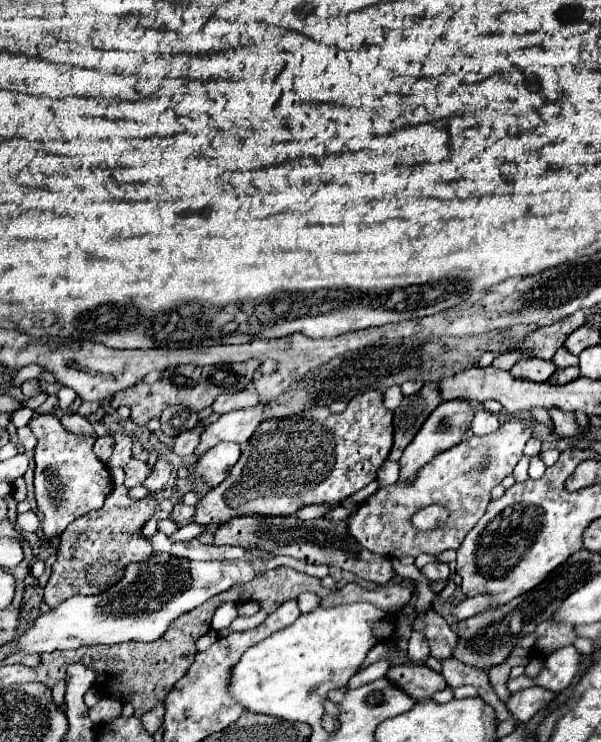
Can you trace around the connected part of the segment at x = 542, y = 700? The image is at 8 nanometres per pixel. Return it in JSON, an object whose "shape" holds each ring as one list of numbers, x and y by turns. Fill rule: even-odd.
{"shape":[[534,686,534,688,520,690,520,692,516,692,516,694,510,694,504,704,506,704,508,712,510,712,516,720,526,722,526,720,530,720,538,710,544,710,554,696,556,696,556,694,552,694,550,690,544,690,544,688]]}

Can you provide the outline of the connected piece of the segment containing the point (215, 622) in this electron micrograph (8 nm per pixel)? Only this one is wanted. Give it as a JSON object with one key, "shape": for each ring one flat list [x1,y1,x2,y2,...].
{"shape":[[234,602,222,604,222,606,216,610,214,618,212,618,212,630,218,632,218,630,228,628,236,616,238,616,238,610,236,610,236,604,234,604]]}

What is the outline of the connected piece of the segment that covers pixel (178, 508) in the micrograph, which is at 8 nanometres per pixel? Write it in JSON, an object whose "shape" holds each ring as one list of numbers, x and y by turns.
{"shape":[[176,504,174,510,172,510,172,520,180,520,180,522,188,522,194,514,194,508,192,506,186,506,186,504]]}

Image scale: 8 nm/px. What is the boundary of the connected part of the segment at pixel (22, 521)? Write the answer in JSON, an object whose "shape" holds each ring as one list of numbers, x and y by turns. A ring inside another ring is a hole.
{"shape":[[26,512,26,514,18,514,18,520,16,520,18,528,24,530,24,532,36,532,38,530,38,518,34,512]]}

